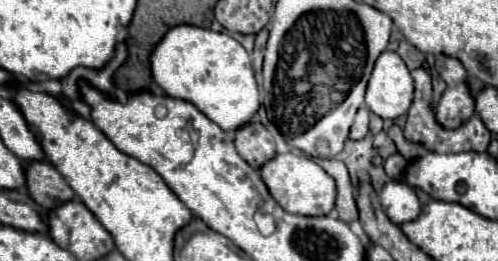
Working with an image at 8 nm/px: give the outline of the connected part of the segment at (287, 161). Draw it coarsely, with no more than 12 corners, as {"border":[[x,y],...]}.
{"border":[[308,155],[260,169],[274,201],[296,215],[328,215],[334,179]]}

